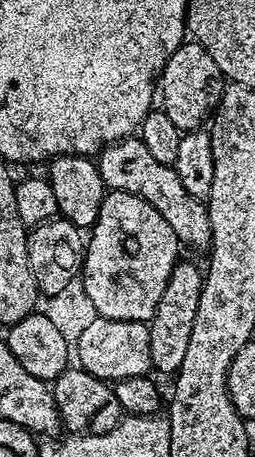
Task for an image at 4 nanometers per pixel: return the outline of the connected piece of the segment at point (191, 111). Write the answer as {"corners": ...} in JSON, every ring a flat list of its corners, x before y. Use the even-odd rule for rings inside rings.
{"corners":[[194,40,184,41,177,51,173,52,173,56,166,62,166,66,160,74,161,108,181,132,200,129,214,113,215,106,223,95,224,85,225,79,220,68,205,51,205,48]]}

